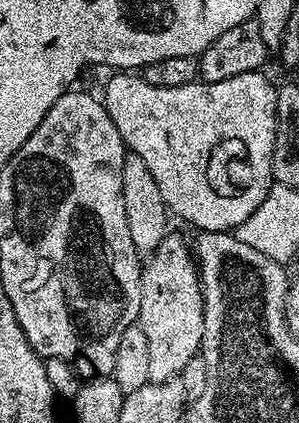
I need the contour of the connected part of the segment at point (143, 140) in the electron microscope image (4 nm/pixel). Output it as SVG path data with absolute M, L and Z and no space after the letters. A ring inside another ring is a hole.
M128 70L117 71L109 78L108 85L105 86L104 93L102 93L104 109L106 114L110 114L110 122L114 122L114 126L118 126L118 134L124 140L125 149L128 152L138 154L138 158L142 158L142 162L146 162L146 167L149 168L151 176L154 177L154 183L158 185L158 191L162 194L169 213L173 217L181 216L186 223L193 224L193 229L201 232L232 232L242 222L246 222L246 218L250 218L250 214L254 214L254 210L258 210L258 206L262 206L262 198L266 198L268 187L274 183L272 179L272 155L274 154L274 134L276 133L277 85L271 84L264 77L265 73L259 71L238 74L235 78L226 78L226 82L210 82L209 84L197 82L186 86L155 88L150 86L150 82L144 80L143 75L131 76L130 73L124 71Z

